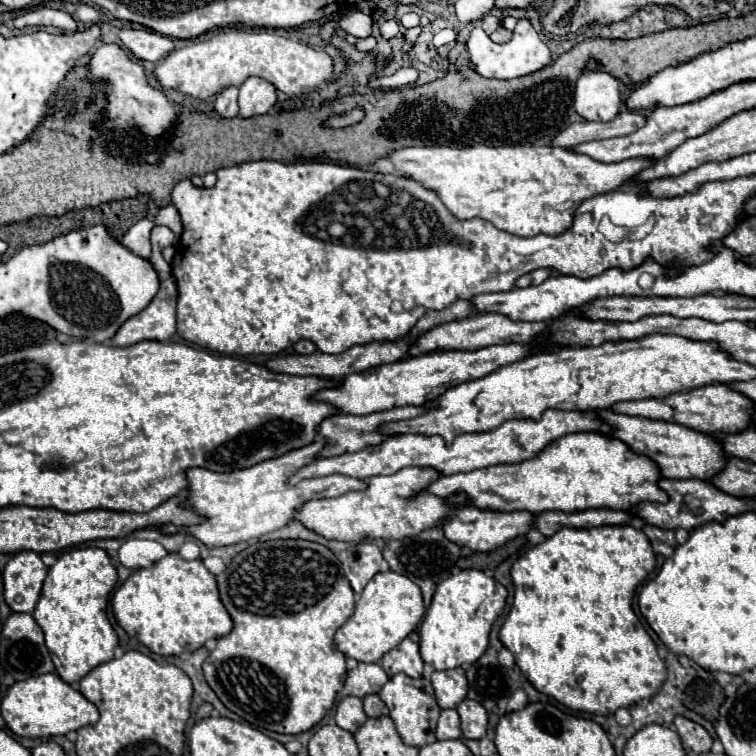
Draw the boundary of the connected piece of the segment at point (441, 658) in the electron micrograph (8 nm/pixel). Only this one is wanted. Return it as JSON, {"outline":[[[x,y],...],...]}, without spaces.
{"outline":[[[463,570],[443,580],[421,624],[421,658],[435,670],[449,670],[461,664],[477,662],[489,646],[493,622],[505,608],[507,590],[495,578],[481,570]]]}

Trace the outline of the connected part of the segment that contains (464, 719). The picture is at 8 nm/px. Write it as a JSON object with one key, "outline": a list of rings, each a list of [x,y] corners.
{"outline":[[[463,700],[457,706],[457,712],[461,716],[461,730],[465,738],[483,738],[487,732],[487,710],[477,700]]]}

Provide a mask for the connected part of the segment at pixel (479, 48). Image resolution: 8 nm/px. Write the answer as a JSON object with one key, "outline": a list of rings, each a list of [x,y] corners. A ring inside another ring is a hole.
{"outline":[[[521,18],[513,30],[513,38],[507,44],[495,44],[481,26],[475,26],[467,38],[467,48],[471,54],[471,62],[475,64],[475,70],[485,76],[485,78],[501,78],[501,80],[511,80],[519,78],[525,74],[531,74],[535,70],[545,68],[551,64],[551,54],[547,44],[539,38],[537,30],[533,28],[529,18]]]}

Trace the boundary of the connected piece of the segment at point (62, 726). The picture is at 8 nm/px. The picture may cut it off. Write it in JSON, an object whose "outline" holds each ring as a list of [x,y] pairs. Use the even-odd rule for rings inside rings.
{"outline":[[[41,674],[23,682],[15,682],[1,702],[1,716],[5,718],[9,730],[25,738],[51,738],[79,730],[81,726],[95,724],[99,720],[97,706],[89,702],[81,692],[73,690],[57,674]]]}

